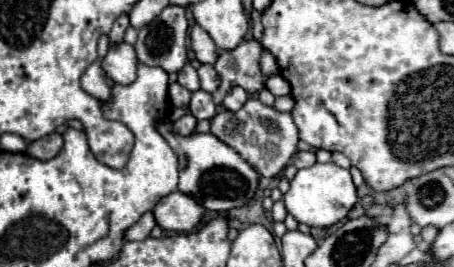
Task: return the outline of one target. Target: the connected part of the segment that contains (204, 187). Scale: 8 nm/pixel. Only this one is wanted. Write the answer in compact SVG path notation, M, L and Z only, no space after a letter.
M166 118L158 122L158 132L164 136L164 140L172 146L172 150L178 156L180 192L196 198L204 208L214 212L228 212L232 208L246 206L254 198L260 180L258 170L250 166L234 148L220 142L214 134L192 134L184 138L172 130L172 124Z

